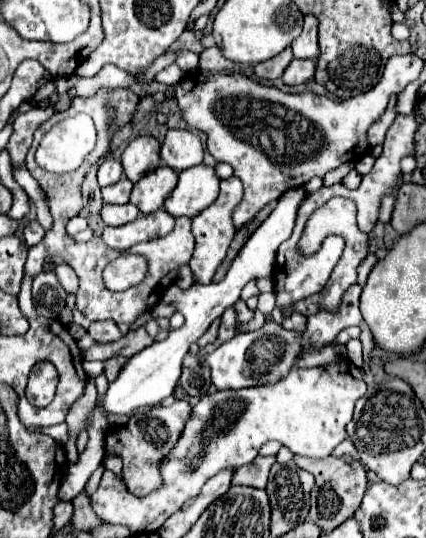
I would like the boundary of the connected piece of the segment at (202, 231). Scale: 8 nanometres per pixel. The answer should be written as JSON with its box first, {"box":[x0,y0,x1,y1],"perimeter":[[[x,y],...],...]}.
{"box":[189,177,243,283],"perimeter":[[[229,177],[221,181],[221,191],[219,197],[215,199],[213,205],[205,207],[201,213],[193,217],[193,235],[195,235],[195,251],[189,261],[189,267],[193,271],[193,277],[197,283],[211,283],[217,267],[225,259],[225,253],[229,249],[229,243],[235,235],[235,225],[233,225],[233,211],[243,199],[243,185],[237,177]]]}

